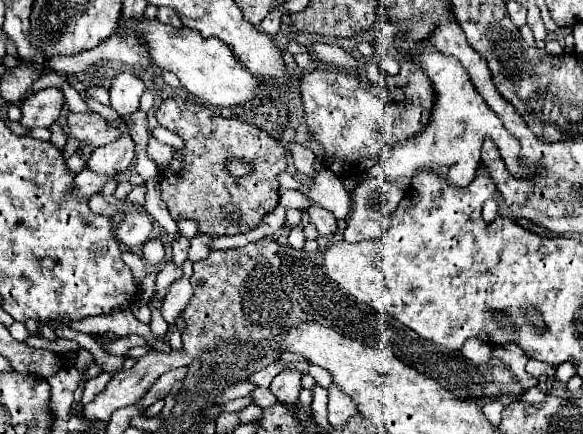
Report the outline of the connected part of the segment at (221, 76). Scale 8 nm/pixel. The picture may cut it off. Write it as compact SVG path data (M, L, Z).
M158 19L148 21L130 21L126 23L128 29L134 29L142 33L142 39L146 41L150 49L150 57L160 69L168 69L176 73L182 87L186 87L190 93L194 93L204 103L220 105L220 107L232 107L232 105L244 105L252 103L256 97L260 97L264 89L264 81L260 77L254 77L240 61L234 57L234 51L224 41L218 41L216 37L202 37L198 31L192 29L176 29L172 25L164 25Z

